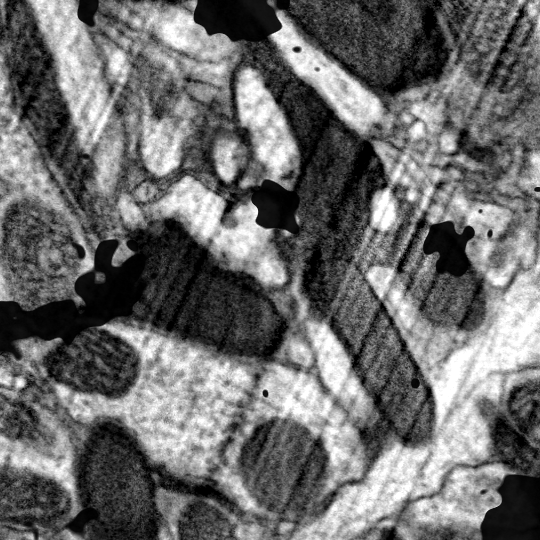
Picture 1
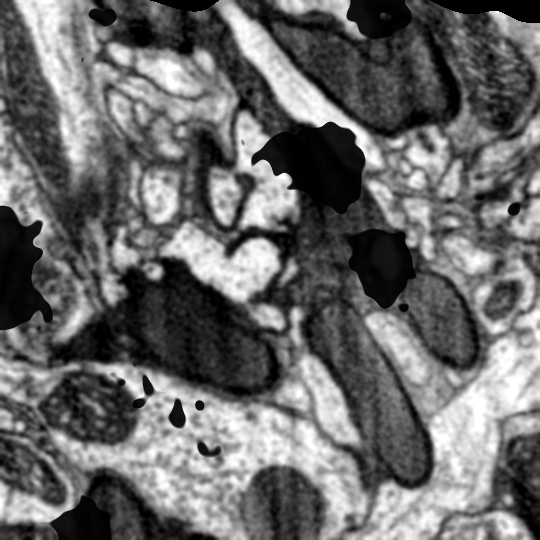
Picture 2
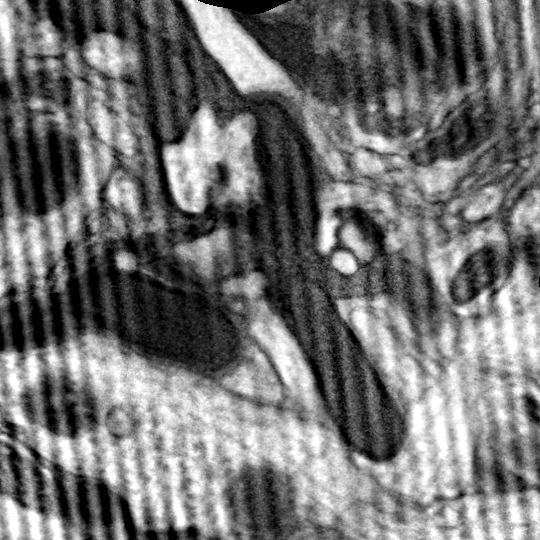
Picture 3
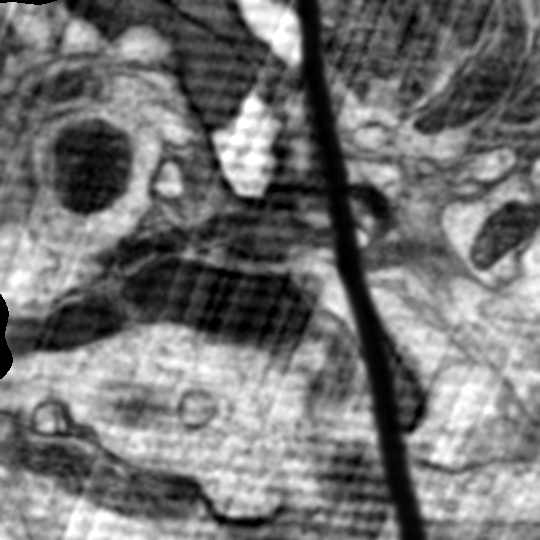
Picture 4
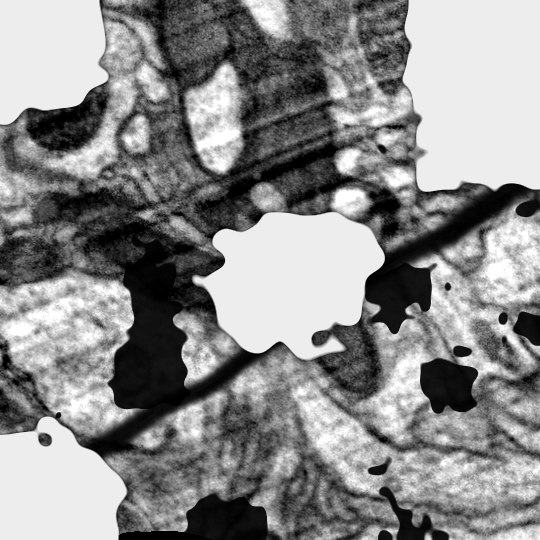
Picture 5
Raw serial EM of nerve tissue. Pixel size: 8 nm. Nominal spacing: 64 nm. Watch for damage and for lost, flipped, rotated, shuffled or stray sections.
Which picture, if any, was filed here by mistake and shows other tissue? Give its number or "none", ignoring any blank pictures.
none

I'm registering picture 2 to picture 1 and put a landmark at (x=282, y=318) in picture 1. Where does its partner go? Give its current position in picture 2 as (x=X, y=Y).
(x=281, y=364)

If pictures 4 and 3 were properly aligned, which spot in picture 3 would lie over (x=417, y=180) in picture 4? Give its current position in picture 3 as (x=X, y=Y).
(x=407, y=211)

